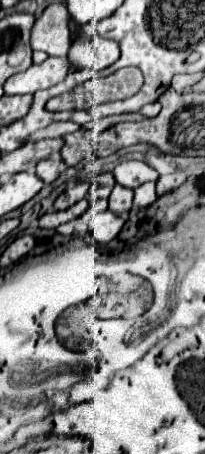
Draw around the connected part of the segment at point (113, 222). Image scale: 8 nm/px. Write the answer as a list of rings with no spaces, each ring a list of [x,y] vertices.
[[[88,208],[82,216],[78,216],[76,220],[72,220],[68,224],[58,226],[56,230],[64,236],[72,236],[82,230],[90,230],[98,242],[110,242],[118,236],[124,222],[126,222],[124,214],[112,214],[112,210],[94,212],[92,208]]]

